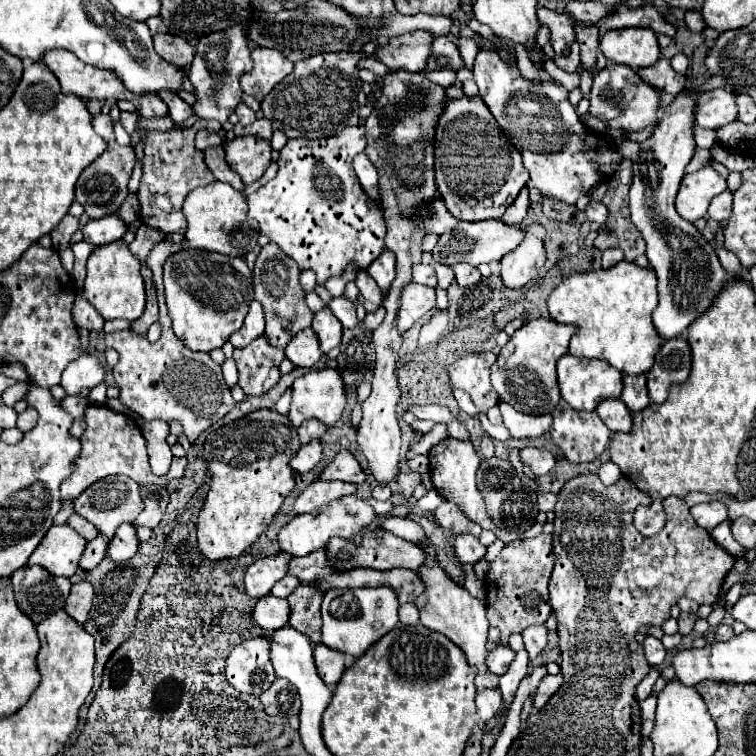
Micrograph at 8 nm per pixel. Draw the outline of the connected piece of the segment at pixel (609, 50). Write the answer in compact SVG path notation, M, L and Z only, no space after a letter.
M639 27L603 33L599 49L609 61L629 65L633 71L649 67L661 57L657 35L651 29Z

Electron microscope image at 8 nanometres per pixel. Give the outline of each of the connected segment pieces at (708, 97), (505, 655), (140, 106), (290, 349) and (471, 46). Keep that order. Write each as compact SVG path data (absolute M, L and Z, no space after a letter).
M713 89L699 93L695 109L695 123L699 127L717 129L731 123L735 117L737 117L737 107L733 93L729 93L727 89Z
M497 645L497 647L493 647L493 651L489 651L489 655L487 655L487 669L491 671L491 673L495 673L495 675L503 675L507 669L509 669L509 665L511 665L511 661L515 659L515 653L507 647L507 645Z
M147 93L147 95L139 95L139 99L135 99L137 103L137 111L141 117L167 117L167 105L163 103L163 99L159 99L159 95Z
M303 329L299 331L299 335L295 335L295 339L291 339L291 343L285 349L285 355L289 361L293 361L297 367L311 367L319 361L319 357L323 355L319 349L319 341L315 331Z
M459 39L459 51L461 51L461 57L465 61L465 69L471 69L473 67L473 61L475 61L475 55L477 55L477 43L471 41L471 39Z

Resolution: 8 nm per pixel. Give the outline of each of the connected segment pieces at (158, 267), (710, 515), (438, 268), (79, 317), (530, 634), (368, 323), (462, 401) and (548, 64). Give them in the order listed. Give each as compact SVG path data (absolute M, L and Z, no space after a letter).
M161 241L161 243L157 243L151 251L149 251L149 255L145 257L145 265L151 269L152 279L155 282L155 287L157 287L157 295L159 295L159 307L163 307L165 309L165 297L163 297L163 261L171 255L171 253L175 253L175 251L179 251L179 249L183 249L183 245L179 243L179 245L171 245L171 243L167 243L167 241Z
M707 501L691 507L691 515L699 527L703 527L707 533L711 533L717 525L729 519L727 505L721 501Z
M433 265L433 267L435 267L435 273L437 273L437 287L447 289L451 285L451 281L453 281L451 267L447 267L447 265Z
M77 295L77 297L75 297L75 303L73 303L73 319L75 319L77 327L81 327L81 329L97 331L97 333L103 331L103 317L99 315L99 311L97 311L89 301L85 301L81 295Z
M531 625L521 635L529 651L529 659L535 659L547 645L547 629L543 625Z
M381 303L381 307L379 307L377 311L365 315L365 319L363 319L363 327L369 329L369 331L373 331L373 329L383 321L383 317L385 317L385 307L383 307L383 303Z
M453 389L453 395L455 395L457 405L461 407L461 411L465 411L465 413L467 413L467 415L471 415L471 417L477 413L475 405L471 403L471 399L469 399L469 395L467 395L465 391L461 391L461 389Z
M545 56L543 67L552 78L559 81L559 83L561 83L569 92L580 84L580 75L578 75L578 72L571 74L565 72L555 65L553 59Z

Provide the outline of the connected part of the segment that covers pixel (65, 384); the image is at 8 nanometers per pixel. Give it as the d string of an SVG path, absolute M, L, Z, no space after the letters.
M79 357L63 371L61 387L67 395L79 395L83 389L97 387L103 381L103 373L97 357Z

